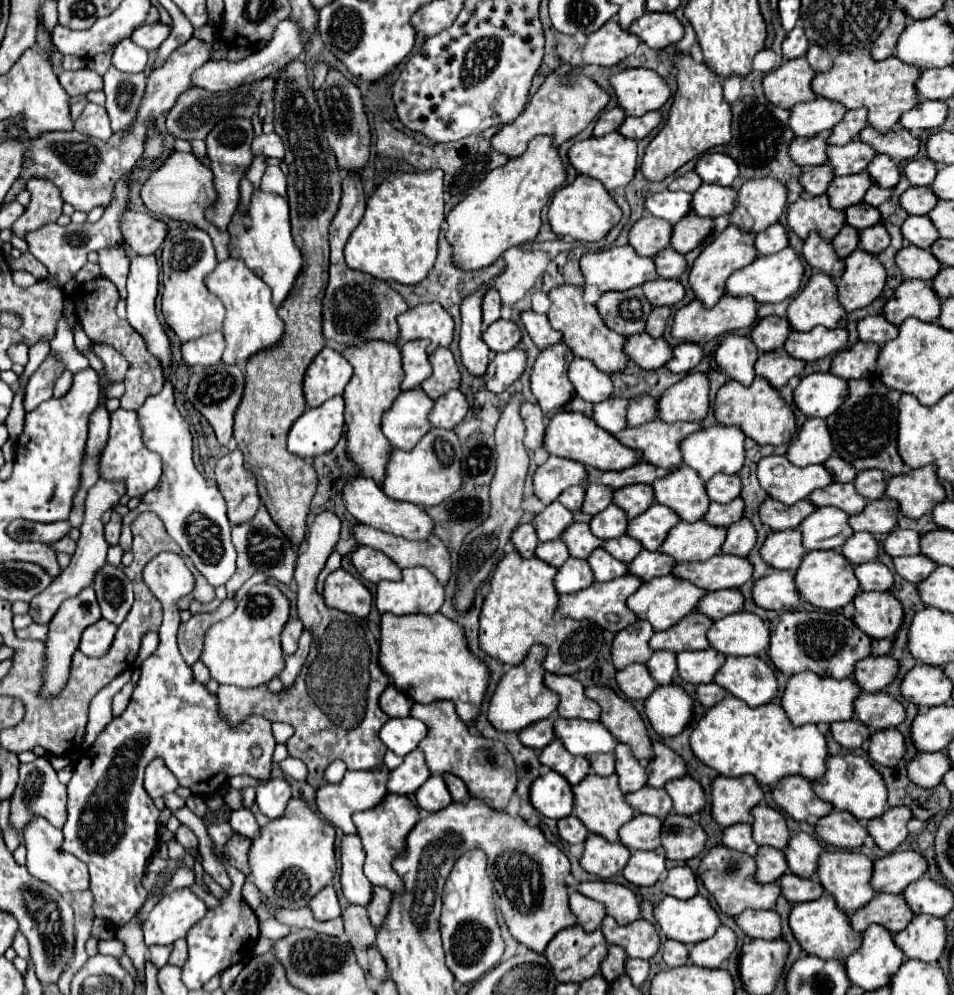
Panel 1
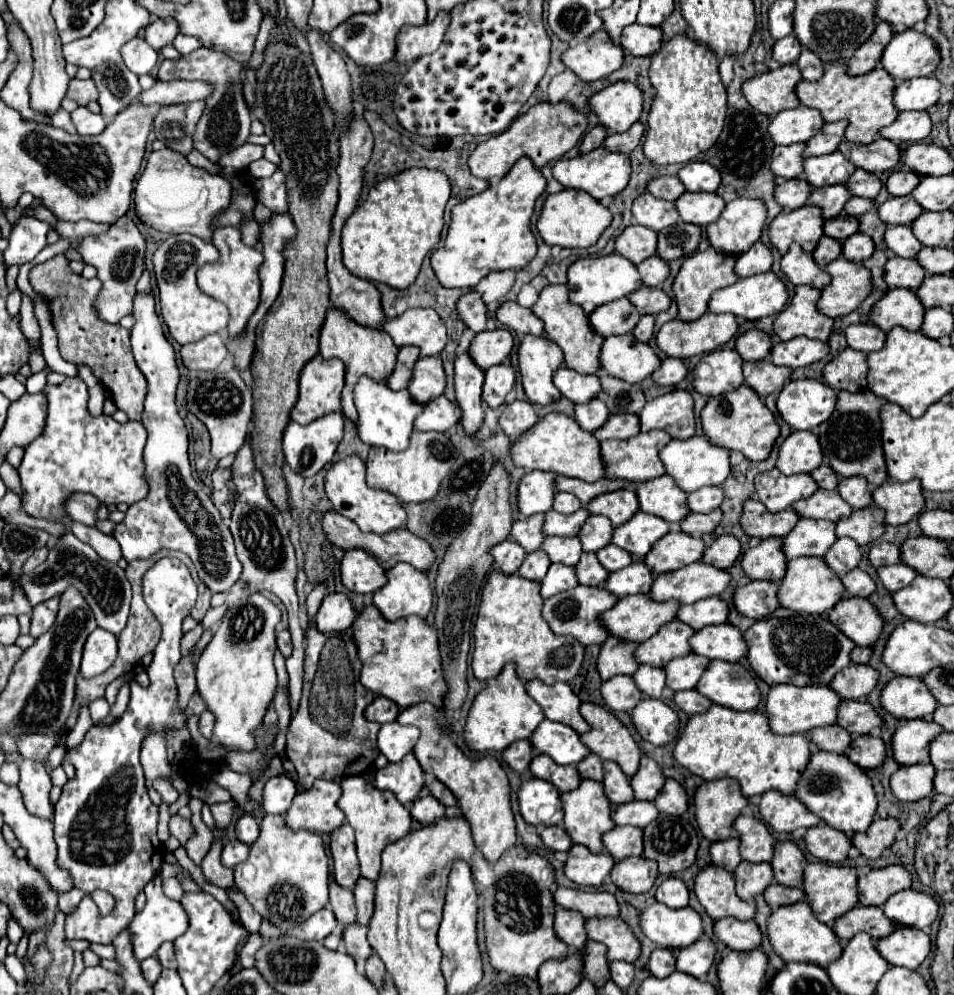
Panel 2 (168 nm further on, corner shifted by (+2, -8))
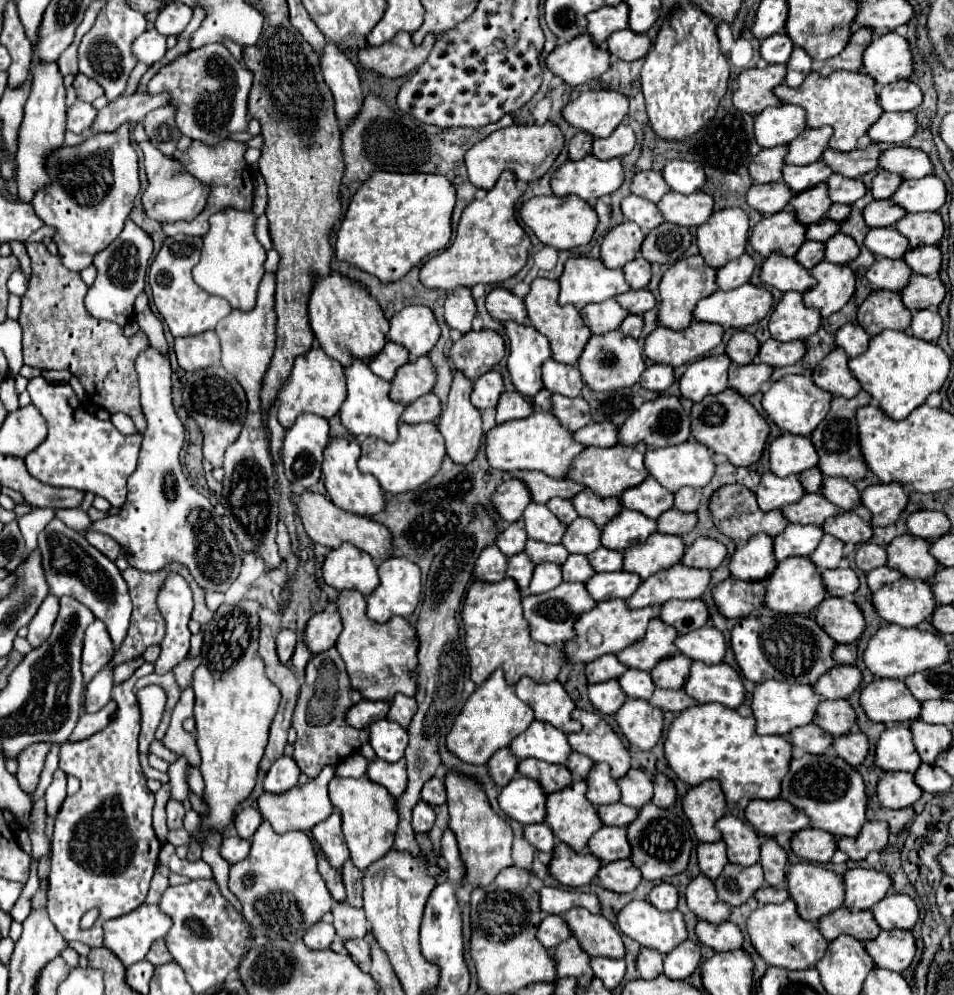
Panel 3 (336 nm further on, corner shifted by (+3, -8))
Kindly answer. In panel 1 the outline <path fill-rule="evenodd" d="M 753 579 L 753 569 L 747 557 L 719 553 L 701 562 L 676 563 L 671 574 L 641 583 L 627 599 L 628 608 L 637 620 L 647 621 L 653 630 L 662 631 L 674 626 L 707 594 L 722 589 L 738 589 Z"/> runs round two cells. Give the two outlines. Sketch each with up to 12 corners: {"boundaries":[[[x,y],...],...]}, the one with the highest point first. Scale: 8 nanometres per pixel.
{"boundaries":[[[719,553],[676,563],[671,576],[707,593],[753,579],[747,557]],[[671,574],[627,599],[653,630],[674,626],[706,591]]]}

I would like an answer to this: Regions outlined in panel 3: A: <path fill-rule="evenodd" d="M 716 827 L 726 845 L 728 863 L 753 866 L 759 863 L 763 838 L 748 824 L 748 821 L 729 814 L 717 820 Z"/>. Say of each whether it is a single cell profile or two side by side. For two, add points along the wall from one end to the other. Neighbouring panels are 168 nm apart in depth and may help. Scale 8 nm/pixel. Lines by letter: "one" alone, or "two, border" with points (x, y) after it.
A: one

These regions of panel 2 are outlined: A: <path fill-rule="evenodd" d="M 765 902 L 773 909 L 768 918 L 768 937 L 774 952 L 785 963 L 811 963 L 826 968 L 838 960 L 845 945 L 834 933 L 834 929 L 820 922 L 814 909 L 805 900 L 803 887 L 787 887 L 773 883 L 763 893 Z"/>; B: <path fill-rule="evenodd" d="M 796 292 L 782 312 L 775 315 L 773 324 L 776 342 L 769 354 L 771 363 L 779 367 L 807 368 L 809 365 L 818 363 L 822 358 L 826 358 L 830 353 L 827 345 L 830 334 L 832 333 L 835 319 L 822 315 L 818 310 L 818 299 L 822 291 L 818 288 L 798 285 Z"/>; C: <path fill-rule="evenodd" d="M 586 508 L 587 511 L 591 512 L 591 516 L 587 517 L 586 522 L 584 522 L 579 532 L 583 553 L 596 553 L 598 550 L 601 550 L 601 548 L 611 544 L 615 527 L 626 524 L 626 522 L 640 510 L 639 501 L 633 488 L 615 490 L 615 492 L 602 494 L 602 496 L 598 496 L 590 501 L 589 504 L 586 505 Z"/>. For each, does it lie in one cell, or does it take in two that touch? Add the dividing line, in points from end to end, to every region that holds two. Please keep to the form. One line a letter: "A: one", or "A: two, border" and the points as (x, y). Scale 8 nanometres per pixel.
A: two, border (804, 899), (788, 905), (773, 909)
B: two, border (776, 340), (787, 340), (791, 337), (804, 336), (826, 342)
C: two, border (591, 515), (604, 515), (615, 526)

